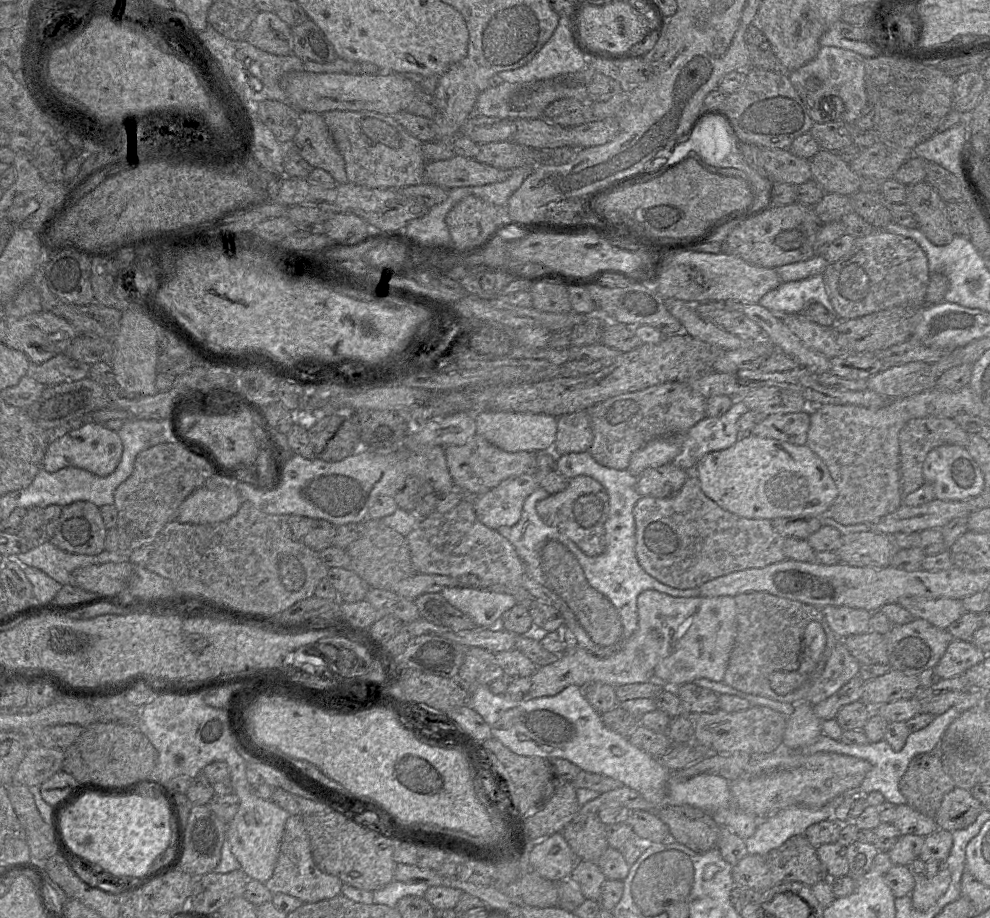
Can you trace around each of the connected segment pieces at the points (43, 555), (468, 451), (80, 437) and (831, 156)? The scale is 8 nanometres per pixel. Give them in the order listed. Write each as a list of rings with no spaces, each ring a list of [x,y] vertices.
[[[50,541],[13,556],[20,565],[26,564],[38,568],[62,585],[71,583],[71,574],[80,567],[107,562],[124,562],[128,557],[107,550],[96,555],[72,554],[59,549]]]
[[[477,433],[464,445],[449,445],[444,447],[446,465],[455,488],[470,496],[485,494],[510,477],[522,474],[534,475],[536,453],[503,451]]]
[[[85,421],[64,436],[53,438],[48,445],[43,468],[53,473],[67,466],[75,466],[98,476],[108,476],[119,465],[122,454],[123,444],[118,432],[108,429],[100,423]]]
[[[820,149],[809,162],[812,179],[826,193],[851,196],[860,191],[862,178],[836,152]]]

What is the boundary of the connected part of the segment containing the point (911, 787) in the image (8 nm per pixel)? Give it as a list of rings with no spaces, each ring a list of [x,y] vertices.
[[[937,752],[915,756],[899,781],[899,790],[906,804],[933,818],[945,795],[954,788],[955,784],[944,770]]]

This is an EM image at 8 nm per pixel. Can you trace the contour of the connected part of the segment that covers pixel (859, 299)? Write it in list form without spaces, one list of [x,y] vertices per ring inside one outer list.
[[[883,229],[856,237],[849,253],[829,263],[823,273],[828,297],[839,320],[851,320],[897,306],[921,307],[925,304],[930,271],[923,249],[911,238],[906,238]]]

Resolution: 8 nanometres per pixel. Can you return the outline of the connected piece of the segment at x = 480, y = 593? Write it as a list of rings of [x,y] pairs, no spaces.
[[[447,587],[441,595],[483,628],[497,626],[502,614],[517,604],[510,594],[474,587]]]

